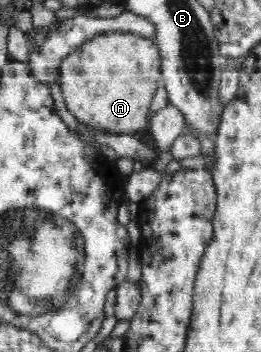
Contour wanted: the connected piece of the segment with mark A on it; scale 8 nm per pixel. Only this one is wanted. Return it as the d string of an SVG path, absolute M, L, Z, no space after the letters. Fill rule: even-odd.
M130 32L96 34L94 38L87 40L84 46L70 52L60 66L59 76L65 106L74 114L78 123L98 136L128 136L144 130L148 126L148 114L152 114L148 108L158 90L162 74L162 58L159 51L160 48L153 39L143 38Z

